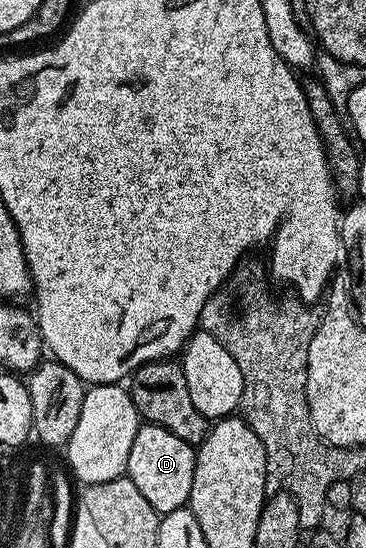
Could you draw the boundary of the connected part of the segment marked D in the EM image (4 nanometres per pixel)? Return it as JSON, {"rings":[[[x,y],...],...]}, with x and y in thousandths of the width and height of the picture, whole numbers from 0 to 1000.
{"rings":[[[393,772],[366,794],[366,816],[355,816],[344,867],[366,889],[388,896],[399,918],[410,918],[426,936],[445,940],[511,923],[519,889],[530,881],[533,850],[536,819],[527,814],[454,786],[454,779]]]}

